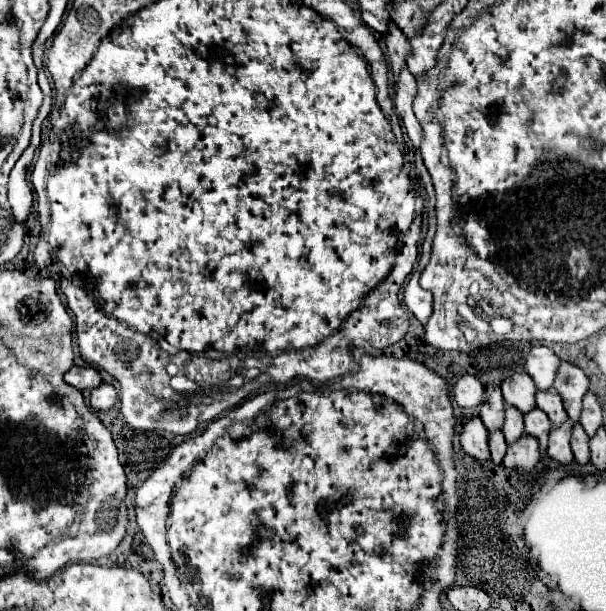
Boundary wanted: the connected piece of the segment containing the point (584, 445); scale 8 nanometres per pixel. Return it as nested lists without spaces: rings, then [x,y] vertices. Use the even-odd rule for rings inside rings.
[[[580,423],[574,425],[574,431],[572,431],[572,451],[574,451],[574,459],[580,463],[580,465],[586,465],[590,463],[590,447],[588,447],[588,435],[586,431],[580,427]]]

